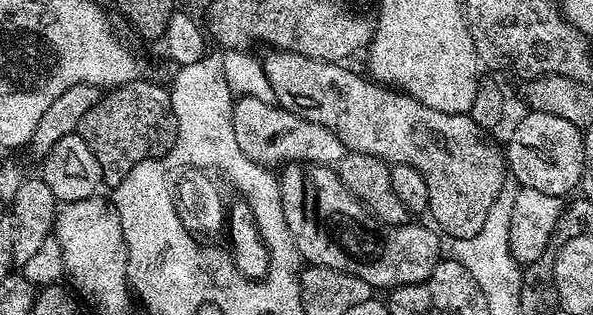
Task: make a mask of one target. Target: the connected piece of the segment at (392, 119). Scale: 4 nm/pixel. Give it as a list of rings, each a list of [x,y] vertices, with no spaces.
[[[272,50],[268,53],[269,56],[263,57],[262,63],[279,107],[318,126],[326,126],[326,130],[333,132],[343,142],[347,151],[374,154],[390,166],[414,166],[414,170],[426,178],[426,190],[430,193],[427,215],[432,216],[431,223],[445,237],[452,236],[453,241],[465,240],[482,230],[486,214],[490,214],[490,206],[494,206],[494,198],[498,198],[506,183],[505,149],[500,144],[496,145],[488,137],[489,133],[472,121],[471,115],[430,110],[430,106],[422,106],[422,102],[412,96],[405,96],[399,90],[373,82],[367,75],[364,77],[351,72],[344,68],[346,66],[343,63],[315,60],[287,51]]]

